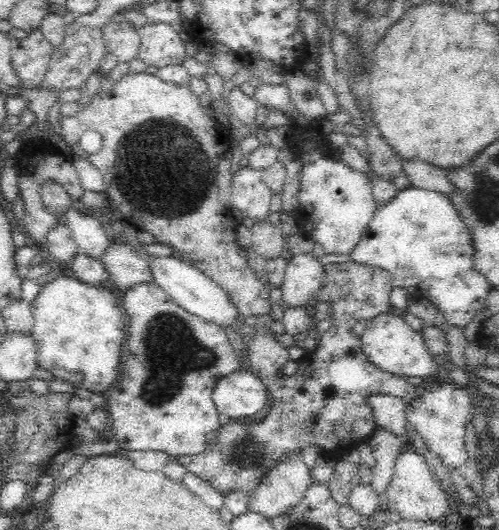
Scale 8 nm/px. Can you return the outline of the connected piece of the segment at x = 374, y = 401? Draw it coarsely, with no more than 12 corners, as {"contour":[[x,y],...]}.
{"contour":[[371,394],[365,401],[377,427],[403,438],[404,400]]}

